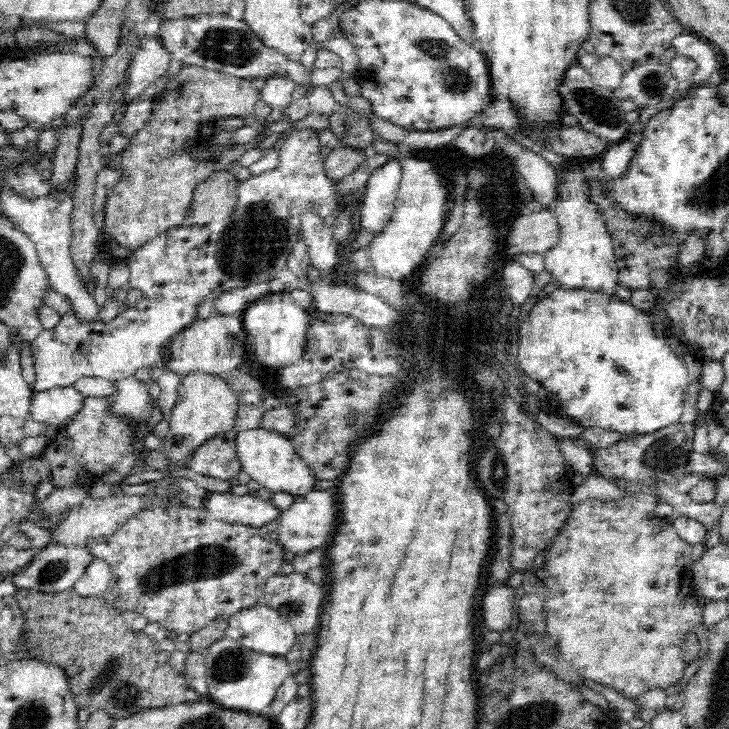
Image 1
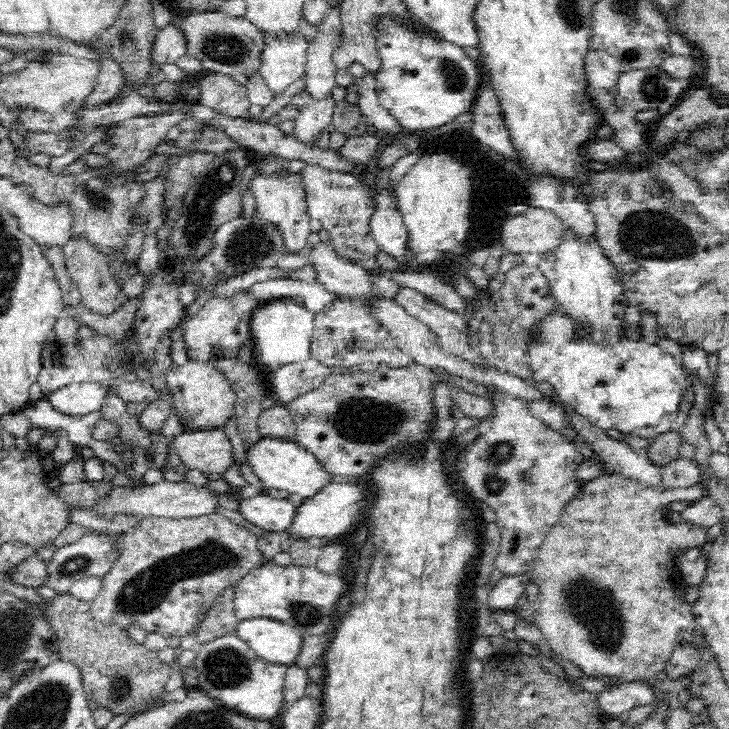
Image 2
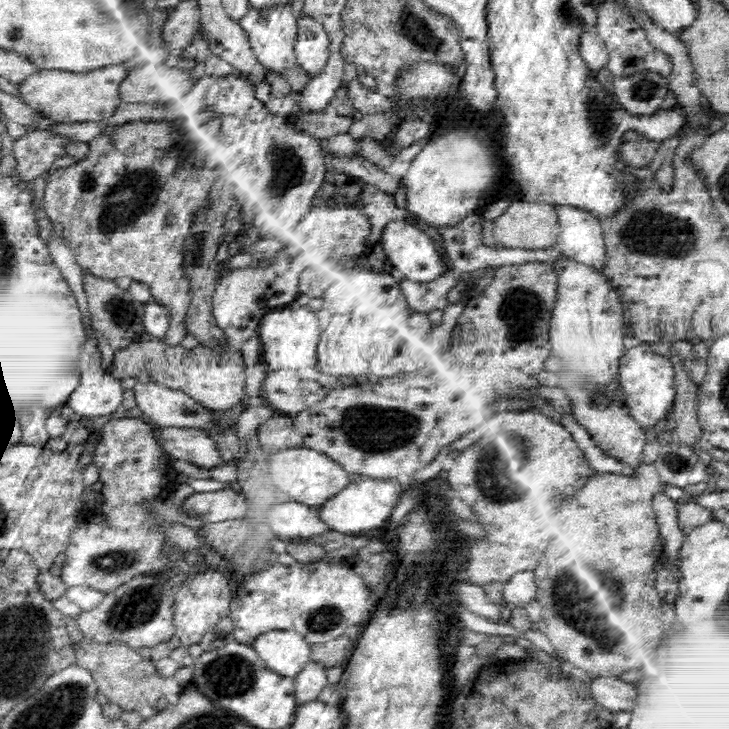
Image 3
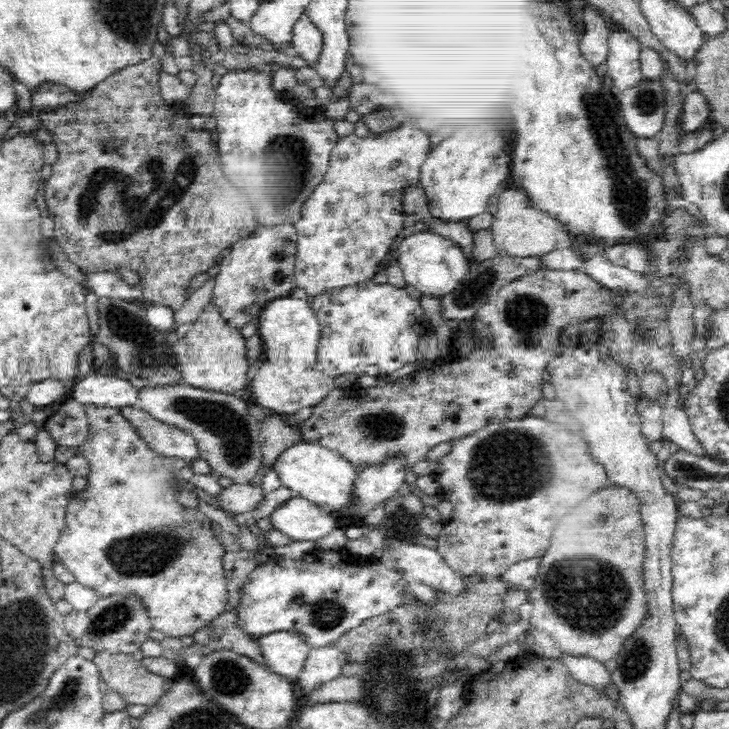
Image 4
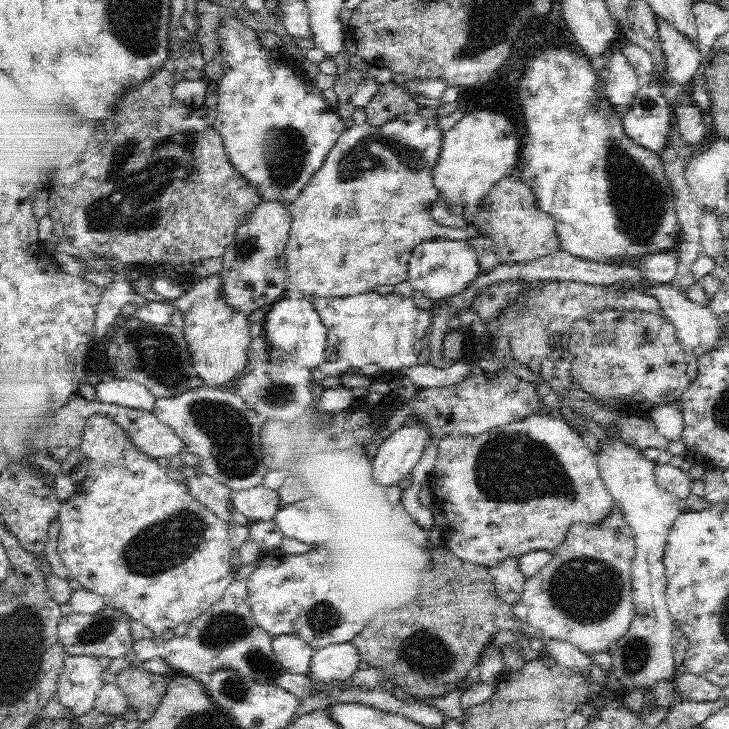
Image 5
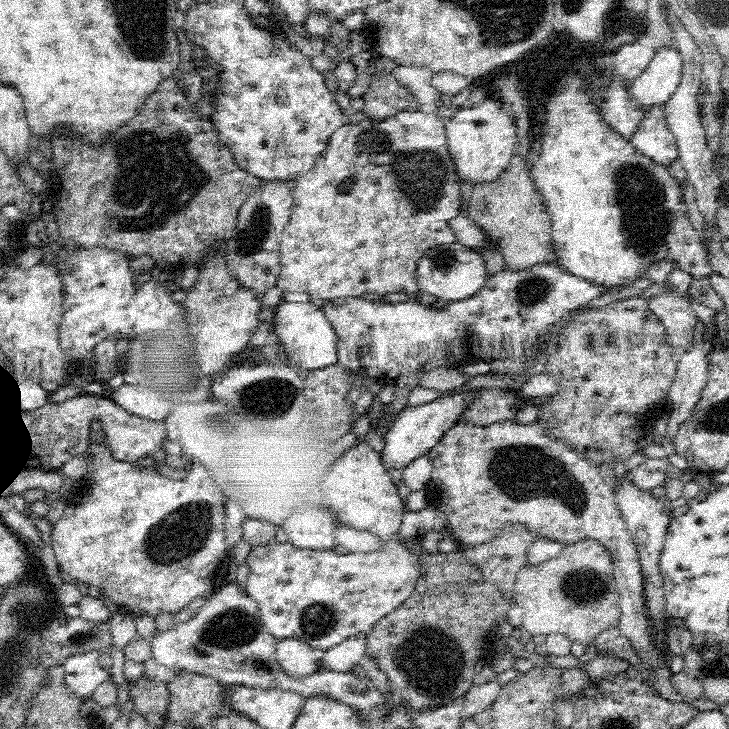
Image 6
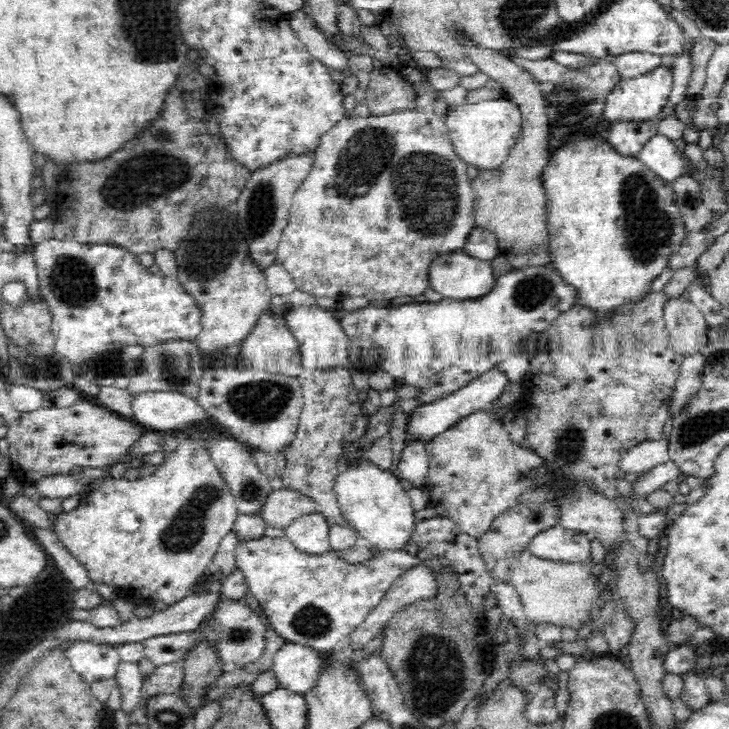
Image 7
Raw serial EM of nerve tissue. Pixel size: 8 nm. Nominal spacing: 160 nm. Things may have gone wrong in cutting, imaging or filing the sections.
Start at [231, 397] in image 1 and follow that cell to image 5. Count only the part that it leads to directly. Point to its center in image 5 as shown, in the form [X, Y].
[219, 337]

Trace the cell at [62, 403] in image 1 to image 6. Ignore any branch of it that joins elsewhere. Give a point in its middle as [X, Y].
[139, 401]

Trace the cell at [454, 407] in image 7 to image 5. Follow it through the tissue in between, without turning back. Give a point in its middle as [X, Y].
[404, 447]

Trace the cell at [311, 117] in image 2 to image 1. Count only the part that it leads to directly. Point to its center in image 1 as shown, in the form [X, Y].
[182, 267]

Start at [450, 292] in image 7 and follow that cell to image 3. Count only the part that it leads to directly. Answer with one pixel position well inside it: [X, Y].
[416, 255]

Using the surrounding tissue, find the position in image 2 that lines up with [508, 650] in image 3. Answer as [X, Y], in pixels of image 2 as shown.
[504, 645]

